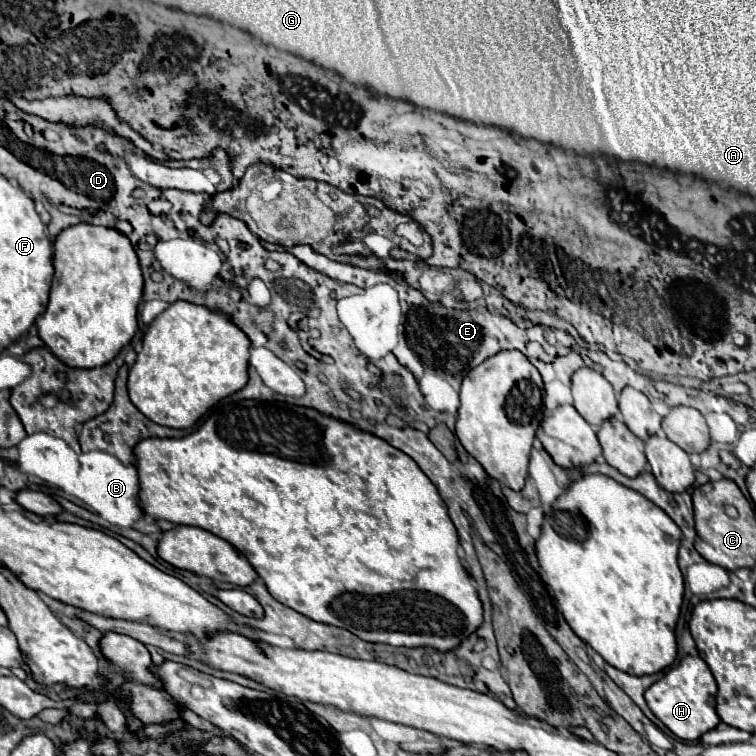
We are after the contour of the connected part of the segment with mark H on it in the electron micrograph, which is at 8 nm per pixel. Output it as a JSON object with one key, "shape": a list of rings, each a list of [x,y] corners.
{"shape":[[[684,656],[678,666],[670,668],[660,680],[656,680],[646,692],[644,698],[652,714],[680,740],[696,742],[708,730],[714,730],[720,724],[716,714],[716,680],[700,656]]]}

